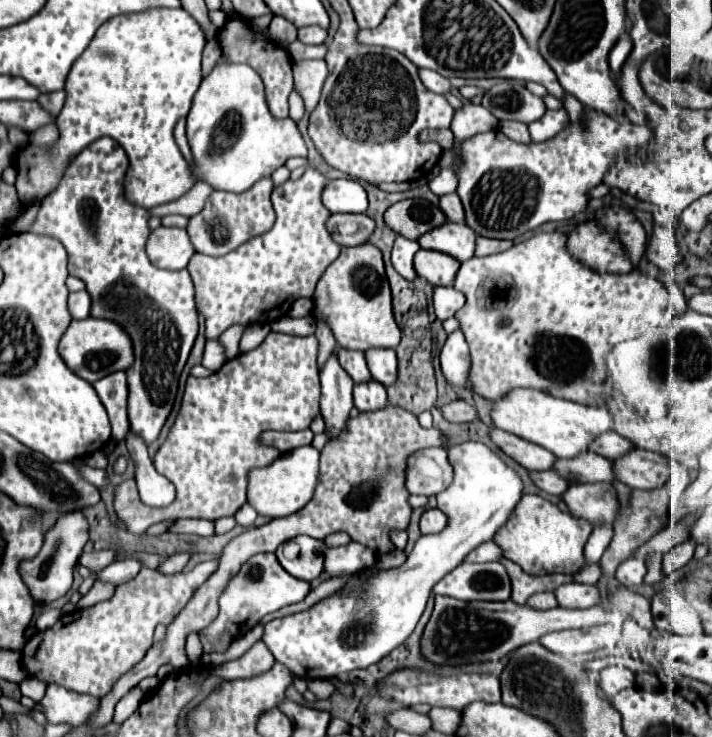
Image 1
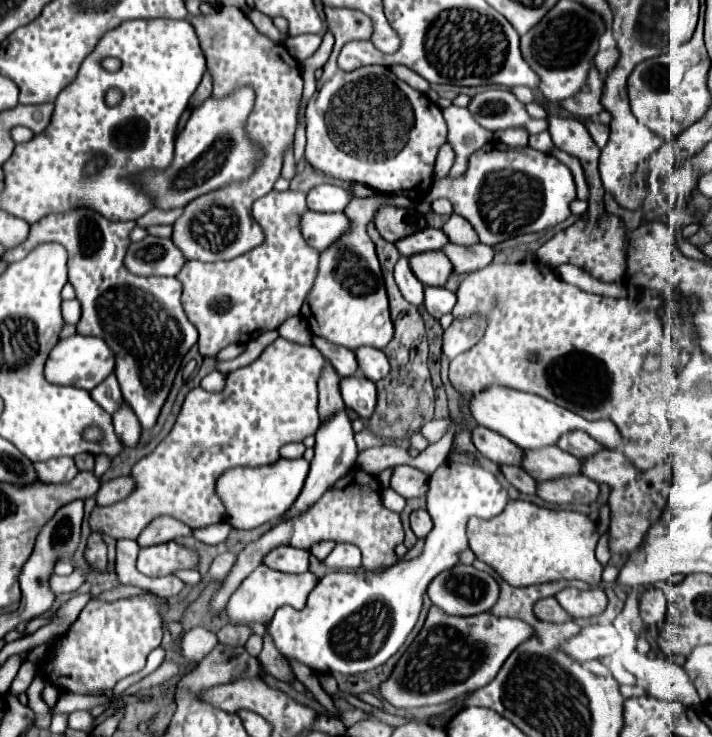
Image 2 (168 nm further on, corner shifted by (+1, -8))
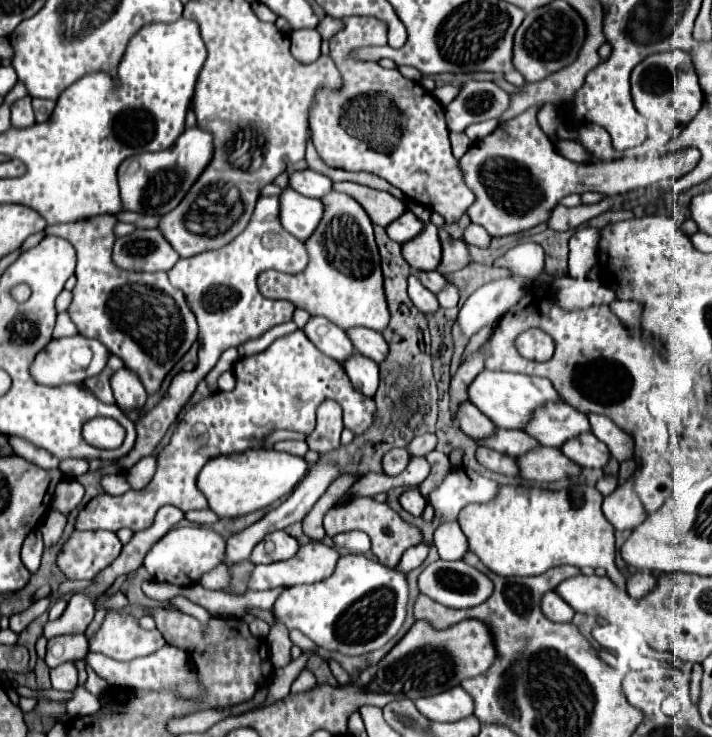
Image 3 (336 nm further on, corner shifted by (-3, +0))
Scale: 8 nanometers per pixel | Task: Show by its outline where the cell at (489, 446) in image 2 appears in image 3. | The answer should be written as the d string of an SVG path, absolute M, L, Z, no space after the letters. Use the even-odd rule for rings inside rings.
M470 401L464 407L460 407L460 411L458 411L458 423L460 423L460 429L468 437L472 437L476 441L490 439L498 431L496 425L486 415L482 415Z

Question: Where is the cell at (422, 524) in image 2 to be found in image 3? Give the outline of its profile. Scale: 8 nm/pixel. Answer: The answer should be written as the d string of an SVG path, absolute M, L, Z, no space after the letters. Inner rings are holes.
M408 489L400 495L400 505L412 513L414 517L422 517L424 509L426 509L426 499L422 497L422 493L418 489Z

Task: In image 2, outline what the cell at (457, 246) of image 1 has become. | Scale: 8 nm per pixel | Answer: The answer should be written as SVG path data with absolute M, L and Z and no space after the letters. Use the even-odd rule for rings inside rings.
M426 227L424 231L416 231L416 235L408 235L396 243L396 249L400 255L416 255L422 251L438 251L448 243L448 237L432 227Z

